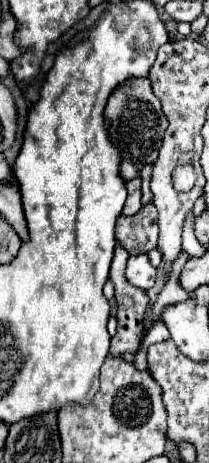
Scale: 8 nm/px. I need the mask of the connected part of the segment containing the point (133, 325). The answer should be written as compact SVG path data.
M116 246L114 260L110 266L110 280L116 288L116 302L118 302L118 330L116 336L110 342L110 352L114 354L136 354L140 350L142 338L144 338L144 314L150 304L150 298L140 288L134 288L126 282L124 270L128 252L122 246Z

